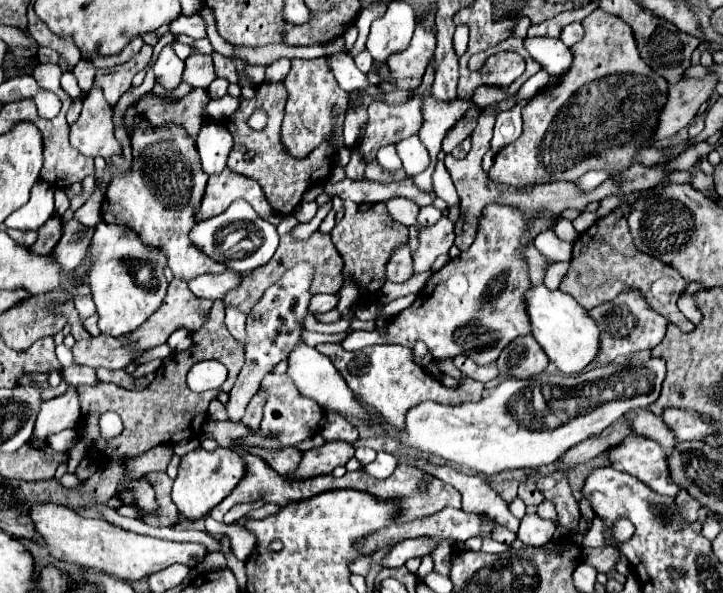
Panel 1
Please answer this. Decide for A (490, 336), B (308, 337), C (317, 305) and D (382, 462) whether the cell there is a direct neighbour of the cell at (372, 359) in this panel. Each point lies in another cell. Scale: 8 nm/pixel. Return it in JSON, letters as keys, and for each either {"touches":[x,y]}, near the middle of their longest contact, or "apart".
{"A":{"touches":[375,344]},"B":{"touches":[326,343]},"C":"apart","D":"apart"}

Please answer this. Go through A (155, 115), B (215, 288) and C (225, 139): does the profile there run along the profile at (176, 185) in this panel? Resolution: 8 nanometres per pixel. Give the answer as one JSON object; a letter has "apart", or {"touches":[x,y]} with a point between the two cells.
{"A":{"touches":[167,125]},"B":{"touches":[206,273]},"C":{"touches":[200,160]}}

